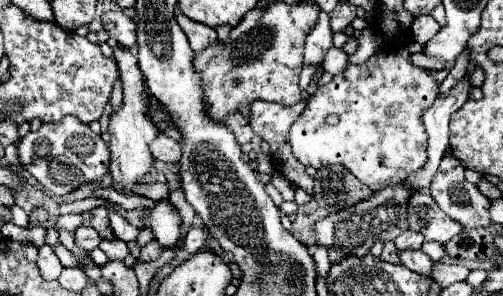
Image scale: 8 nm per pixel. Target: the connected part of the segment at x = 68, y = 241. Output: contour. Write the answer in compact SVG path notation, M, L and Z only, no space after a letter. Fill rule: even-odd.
M59 232L59 240L61 240L61 244L67 248L67 250L71 250L71 252L75 252L75 256L81 256L81 258L85 258L85 256L89 256L89 254L85 254L85 252L81 252L77 246L75 246L75 238L73 238L73 234L71 232Z

